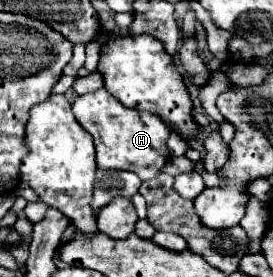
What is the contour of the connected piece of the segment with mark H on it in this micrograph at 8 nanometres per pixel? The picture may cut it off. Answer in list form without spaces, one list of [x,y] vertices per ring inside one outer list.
[[[100,88],[92,94],[78,96],[72,104],[76,120],[86,132],[94,138],[96,148],[96,166],[100,170],[130,170],[140,176],[140,180],[154,178],[164,164],[168,162],[166,140],[170,136],[168,126],[160,122],[154,114],[140,114],[120,104],[106,88]]]

